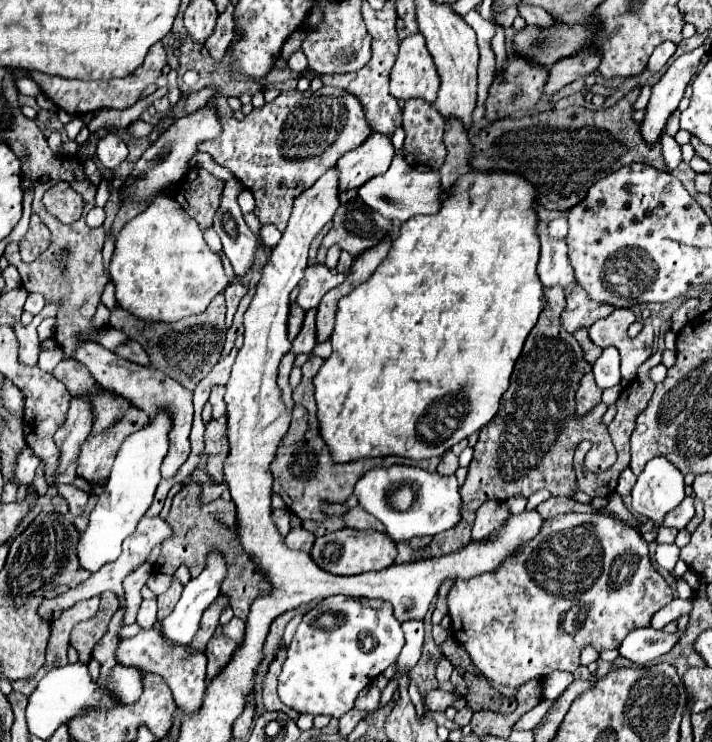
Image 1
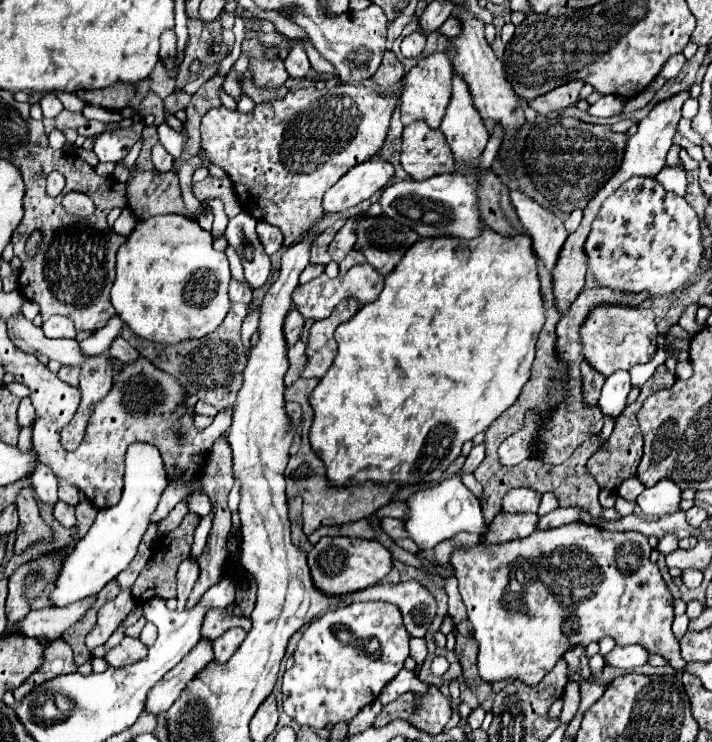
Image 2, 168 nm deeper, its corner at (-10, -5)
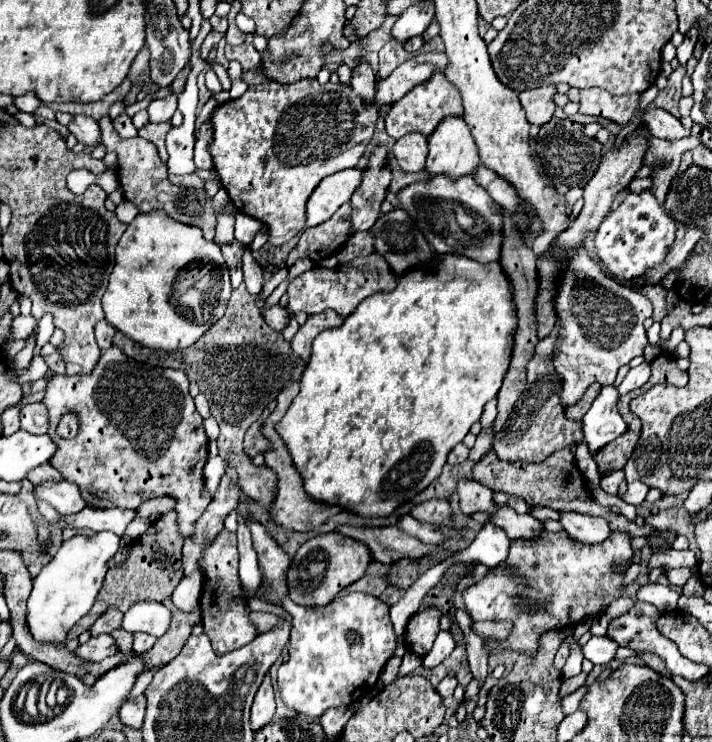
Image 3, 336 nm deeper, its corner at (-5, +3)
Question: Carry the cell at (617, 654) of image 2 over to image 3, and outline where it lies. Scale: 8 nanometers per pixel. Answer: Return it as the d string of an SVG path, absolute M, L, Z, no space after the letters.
M591 636L591 640L583 646L583 654L587 660L591 660L593 664L609 664L615 658L617 652L617 642L607 638L607 636Z

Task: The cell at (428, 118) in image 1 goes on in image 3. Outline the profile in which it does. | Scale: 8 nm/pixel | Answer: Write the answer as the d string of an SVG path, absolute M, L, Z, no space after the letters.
M409 134L395 142L393 154L403 172L421 172L427 158L427 138L421 134Z

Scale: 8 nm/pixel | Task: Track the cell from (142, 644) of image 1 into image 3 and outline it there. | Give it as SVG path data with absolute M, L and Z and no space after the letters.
M101 634L91 638L85 644L79 644L79 648L75 650L75 656L87 660L87 662L101 662L107 656L117 654L117 648L113 648L113 640L109 634Z

